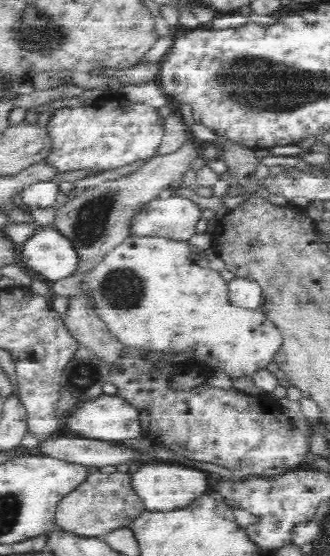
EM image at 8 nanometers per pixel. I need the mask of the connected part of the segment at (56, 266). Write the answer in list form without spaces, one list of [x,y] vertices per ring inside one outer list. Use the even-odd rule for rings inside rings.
[[[42,227],[16,246],[16,263],[30,276],[51,286],[75,274],[76,253],[58,229]]]

